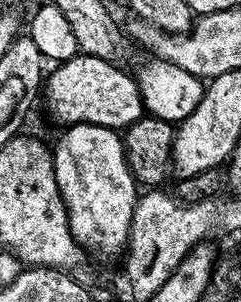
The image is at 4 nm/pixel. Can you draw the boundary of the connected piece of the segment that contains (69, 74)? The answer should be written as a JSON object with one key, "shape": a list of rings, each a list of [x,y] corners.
{"shape":[[[83,53],[79,56],[55,64],[44,81],[44,101],[46,109],[62,124],[99,125],[105,129],[125,131],[136,119],[144,116],[142,96],[137,80],[126,74],[125,68],[96,59]]]}

